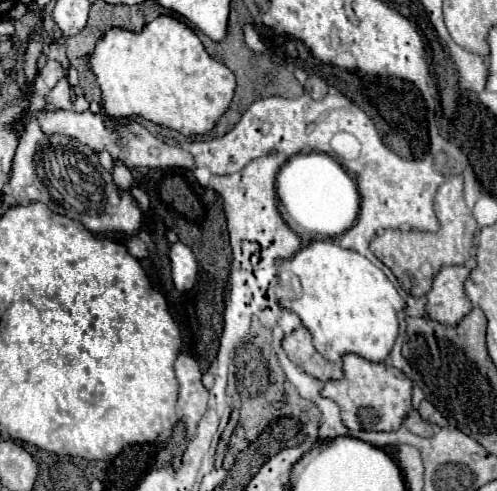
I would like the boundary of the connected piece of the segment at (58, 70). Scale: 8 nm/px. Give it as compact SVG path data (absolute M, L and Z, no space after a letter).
M47 61L47 65L41 69L41 79L45 81L47 87L55 87L55 83L63 77L65 77L65 71L59 61Z

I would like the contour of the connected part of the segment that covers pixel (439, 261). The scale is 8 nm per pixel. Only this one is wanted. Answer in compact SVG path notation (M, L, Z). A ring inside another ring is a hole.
M453 175L449 177L435 193L435 213L439 219L439 231L437 233L423 233L423 231L407 231L401 233L397 229L389 229L379 233L371 241L371 253L385 263L393 275L399 279L403 291L407 291L413 297L427 295L431 289L433 277L439 273L443 265L463 265L469 259L473 241L475 241L475 229L477 223L473 219L471 209L465 205L463 199L463 177Z

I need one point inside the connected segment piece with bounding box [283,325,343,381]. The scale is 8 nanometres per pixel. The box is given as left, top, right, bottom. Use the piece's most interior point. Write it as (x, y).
(297, 345)

